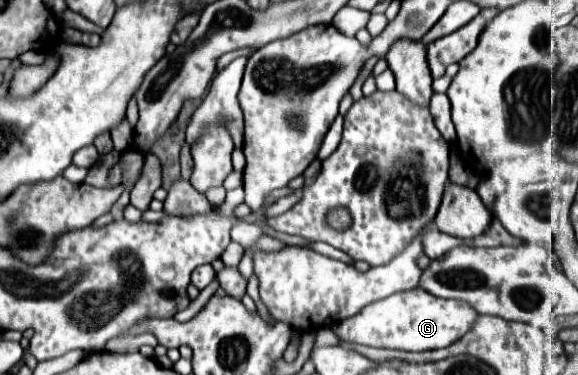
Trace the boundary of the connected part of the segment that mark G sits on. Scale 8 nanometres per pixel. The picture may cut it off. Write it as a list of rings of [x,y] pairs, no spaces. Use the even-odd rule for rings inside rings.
[[[417,287],[413,291],[401,291],[377,303],[371,303],[357,315],[331,325],[331,329],[337,333],[341,341],[355,345],[403,349],[403,351],[427,351],[449,347],[451,343],[459,341],[475,325],[477,315],[479,313],[465,301],[441,299]]]

